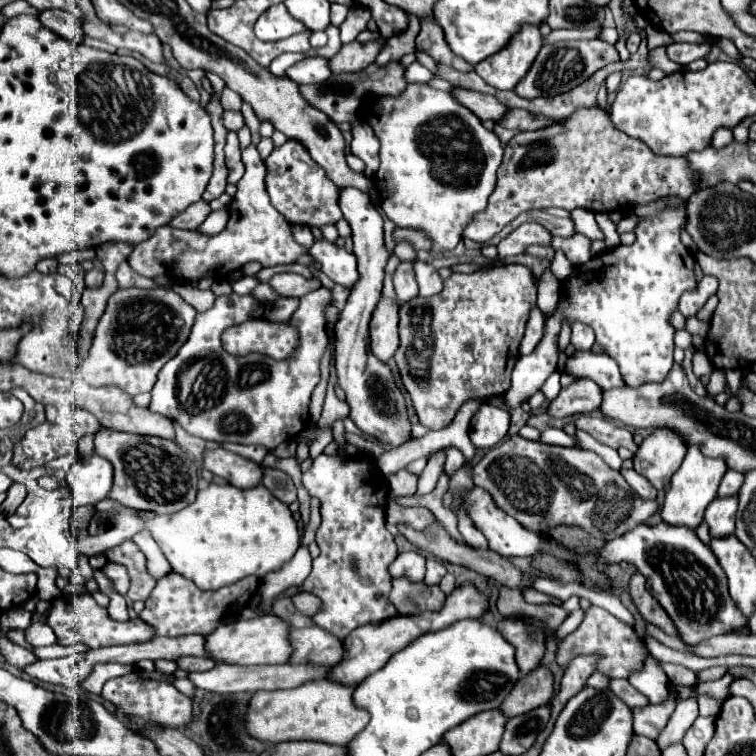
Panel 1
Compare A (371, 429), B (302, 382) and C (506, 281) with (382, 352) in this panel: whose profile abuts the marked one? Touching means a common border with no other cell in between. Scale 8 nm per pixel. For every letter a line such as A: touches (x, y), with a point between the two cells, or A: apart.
A: touches (369, 335)
B: apart
C: touches (398, 330)

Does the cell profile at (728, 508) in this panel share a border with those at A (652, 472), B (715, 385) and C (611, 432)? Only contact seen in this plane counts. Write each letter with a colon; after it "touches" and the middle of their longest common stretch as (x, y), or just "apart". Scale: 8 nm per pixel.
A: apart
B: apart
C: apart

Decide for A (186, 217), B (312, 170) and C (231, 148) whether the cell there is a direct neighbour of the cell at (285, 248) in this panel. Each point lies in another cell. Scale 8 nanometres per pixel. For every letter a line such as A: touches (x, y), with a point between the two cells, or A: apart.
A: touches (182, 228)
B: touches (269, 196)
C: touches (244, 167)

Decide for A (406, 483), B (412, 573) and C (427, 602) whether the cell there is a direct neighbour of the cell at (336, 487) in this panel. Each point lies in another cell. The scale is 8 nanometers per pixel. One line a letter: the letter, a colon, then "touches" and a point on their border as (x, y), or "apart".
A: touches (387, 486)
B: touches (390, 563)
C: touches (389, 598)

